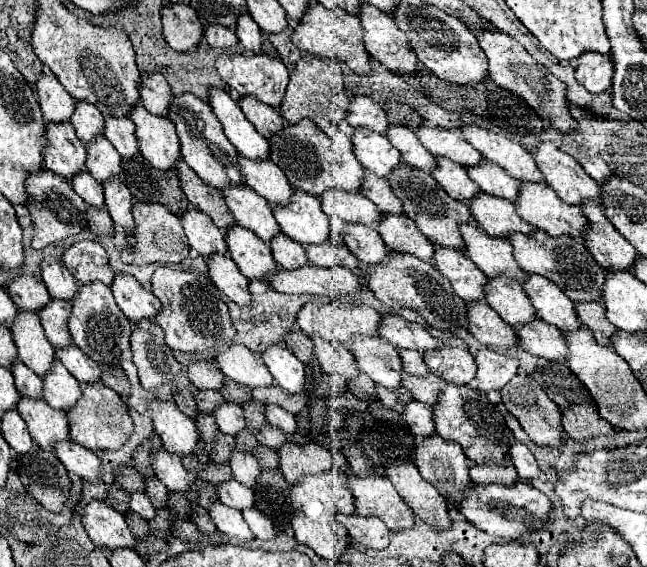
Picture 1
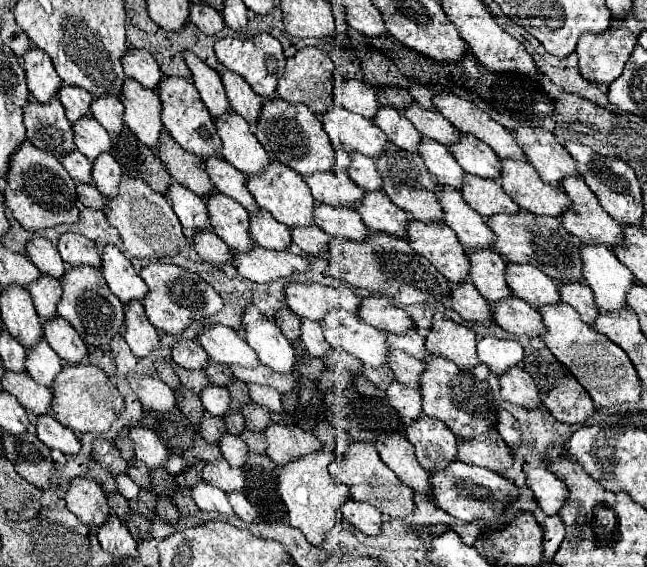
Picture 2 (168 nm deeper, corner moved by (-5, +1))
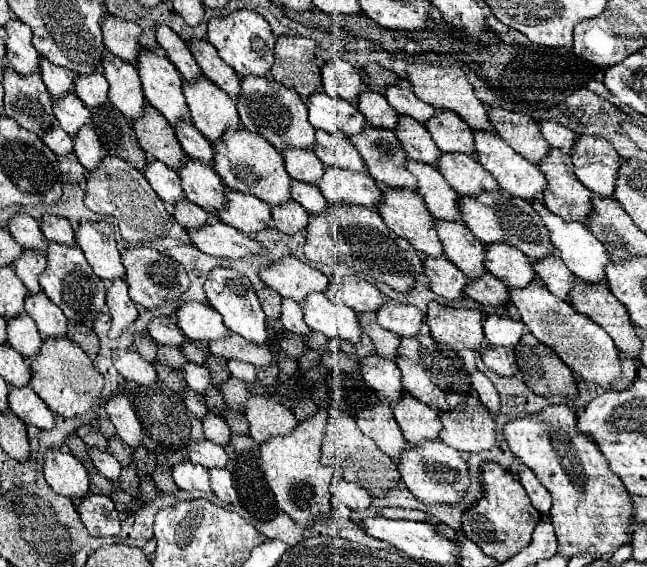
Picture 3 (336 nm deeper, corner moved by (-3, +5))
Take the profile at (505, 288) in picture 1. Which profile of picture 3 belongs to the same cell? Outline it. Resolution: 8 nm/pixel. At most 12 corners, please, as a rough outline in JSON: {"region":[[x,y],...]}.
{"region":[[435,219],[445,257],[467,279],[485,273],[483,243],[463,223]]}

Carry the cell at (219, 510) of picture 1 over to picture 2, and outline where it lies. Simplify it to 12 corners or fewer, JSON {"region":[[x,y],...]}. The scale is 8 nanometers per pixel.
{"region":[[199,483],[191,489],[201,511],[237,517],[227,495],[213,485]]}

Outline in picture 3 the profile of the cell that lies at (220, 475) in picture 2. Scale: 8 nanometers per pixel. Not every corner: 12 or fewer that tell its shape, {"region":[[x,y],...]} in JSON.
{"region":[[213,441],[187,445],[189,461],[207,469],[225,467],[227,453]]}

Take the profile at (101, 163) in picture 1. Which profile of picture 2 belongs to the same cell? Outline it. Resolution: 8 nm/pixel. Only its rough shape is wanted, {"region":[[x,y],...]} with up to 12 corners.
{"region":[[91,115],[75,123],[77,149],[89,161],[113,149]]}

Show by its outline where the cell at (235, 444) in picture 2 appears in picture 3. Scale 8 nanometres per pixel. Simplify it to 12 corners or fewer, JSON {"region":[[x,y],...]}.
{"region":[[211,411],[203,417],[209,441],[229,443],[231,431],[225,419]]}

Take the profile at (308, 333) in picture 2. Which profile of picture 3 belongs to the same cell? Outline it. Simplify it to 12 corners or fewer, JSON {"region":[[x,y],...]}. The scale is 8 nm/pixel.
{"region":[[281,299],[281,323],[287,331],[307,335],[301,305]]}

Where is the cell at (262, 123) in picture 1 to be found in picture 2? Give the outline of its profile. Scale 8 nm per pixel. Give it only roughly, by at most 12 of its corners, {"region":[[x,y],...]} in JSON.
{"region":[[223,71],[221,79],[231,103],[253,129],[263,99],[243,77]]}

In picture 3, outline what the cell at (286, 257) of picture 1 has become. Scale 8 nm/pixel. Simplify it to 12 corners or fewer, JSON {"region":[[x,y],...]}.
{"region":[[225,189],[217,217],[245,235],[271,225],[265,201]]}

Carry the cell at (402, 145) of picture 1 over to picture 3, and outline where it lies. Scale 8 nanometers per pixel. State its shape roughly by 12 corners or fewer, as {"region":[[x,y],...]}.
{"region":[[359,93],[357,109],[373,127],[395,129],[399,113],[381,93]]}

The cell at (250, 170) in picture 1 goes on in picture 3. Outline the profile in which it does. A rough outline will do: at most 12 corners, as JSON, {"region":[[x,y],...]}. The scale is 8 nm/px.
{"region":[[203,75],[183,79],[193,125],[209,141],[241,127],[233,99]]}

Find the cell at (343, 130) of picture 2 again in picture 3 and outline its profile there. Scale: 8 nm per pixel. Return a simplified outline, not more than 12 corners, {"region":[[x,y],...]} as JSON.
{"region":[[325,91],[309,95],[309,123],[343,135],[365,129],[357,105]]}

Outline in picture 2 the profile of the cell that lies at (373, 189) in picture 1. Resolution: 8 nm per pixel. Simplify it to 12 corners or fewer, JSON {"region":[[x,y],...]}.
{"region":[[361,153],[351,155],[347,175],[367,193],[383,191],[375,163]]}

